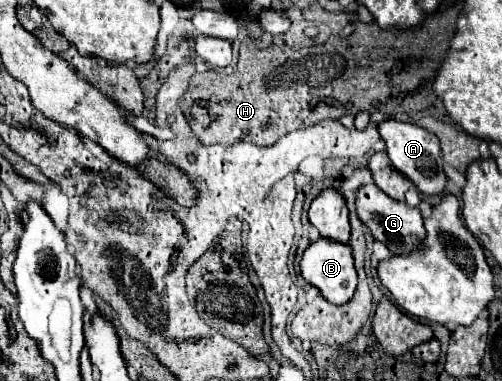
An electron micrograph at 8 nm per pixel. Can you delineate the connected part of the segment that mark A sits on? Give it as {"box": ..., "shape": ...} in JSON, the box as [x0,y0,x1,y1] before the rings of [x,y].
{"box":[377,119,445,195],"shape":[[[385,119],[377,125],[381,139],[387,143],[387,153],[391,155],[391,163],[397,171],[401,171],[405,177],[413,179],[417,189],[425,195],[437,195],[445,189],[445,171],[443,171],[443,161],[441,161],[441,149],[437,137],[413,123],[399,123],[395,119]]]}

